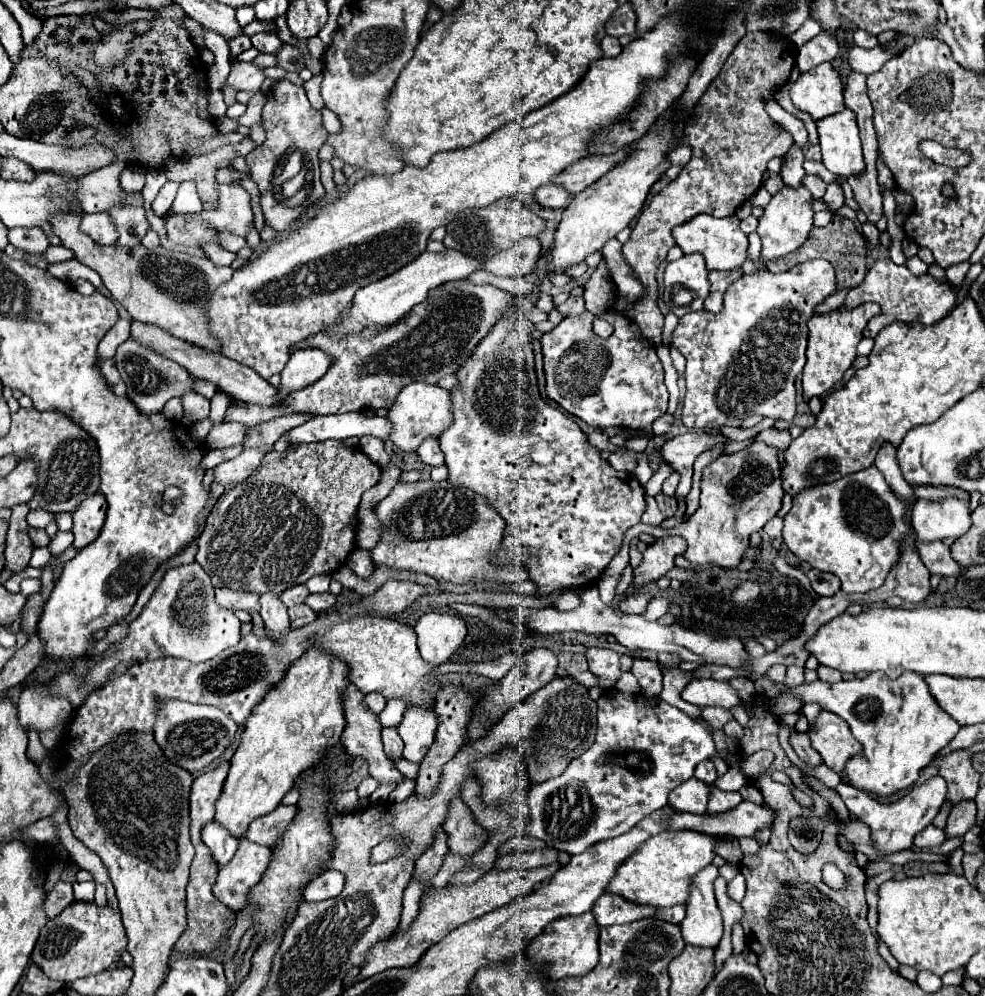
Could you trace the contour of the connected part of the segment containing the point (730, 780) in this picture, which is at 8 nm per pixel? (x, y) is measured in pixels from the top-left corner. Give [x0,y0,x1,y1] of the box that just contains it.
[714,768,744,792]

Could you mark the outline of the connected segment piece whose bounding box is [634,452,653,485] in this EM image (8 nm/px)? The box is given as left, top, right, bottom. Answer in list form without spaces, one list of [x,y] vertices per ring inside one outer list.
[[[644,452],[642,458],[638,461],[634,476],[636,476],[640,484],[644,485],[652,475],[653,472],[649,468],[649,455]]]

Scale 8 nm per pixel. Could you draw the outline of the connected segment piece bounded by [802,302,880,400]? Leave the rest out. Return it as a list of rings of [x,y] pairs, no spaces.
[[[866,302],[852,310],[830,310],[826,314],[816,314],[808,322],[810,336],[808,336],[808,350],[806,350],[806,366],[802,370],[802,388],[804,398],[810,400],[812,396],[822,396],[836,382],[842,380],[844,372],[852,366],[856,358],[856,346],[862,340],[862,330],[870,322],[872,316],[880,314],[880,306],[874,302]]]

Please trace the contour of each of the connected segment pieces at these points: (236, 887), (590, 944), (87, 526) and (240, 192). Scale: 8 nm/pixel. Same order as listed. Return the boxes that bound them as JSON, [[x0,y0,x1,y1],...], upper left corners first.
[[214,838,270,910],[528,914,600,980],[74,492,106,550],[192,184,252,236]]

